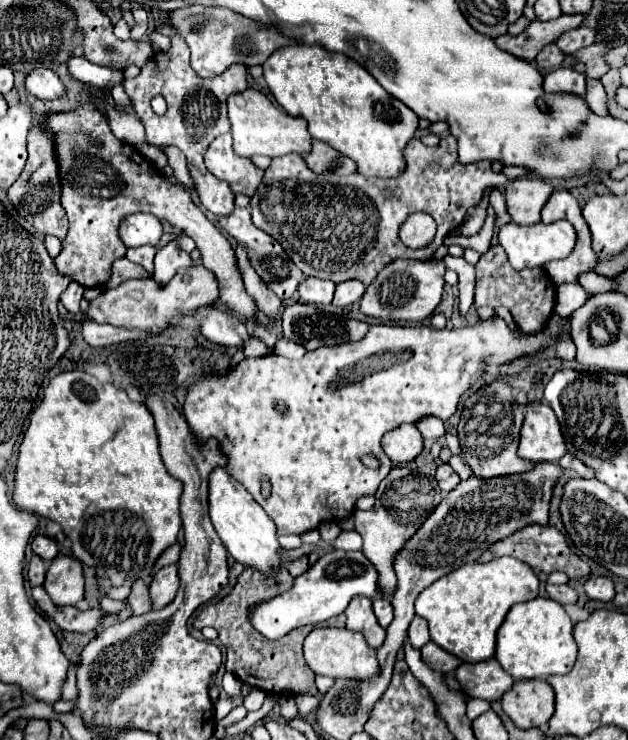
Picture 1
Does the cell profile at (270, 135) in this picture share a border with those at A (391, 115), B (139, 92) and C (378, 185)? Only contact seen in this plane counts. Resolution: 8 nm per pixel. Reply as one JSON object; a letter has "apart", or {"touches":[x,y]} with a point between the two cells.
{"A":{"touches":[291,114]},"B":{"touches":[226,107]},"C":{"touches":[289,153]}}

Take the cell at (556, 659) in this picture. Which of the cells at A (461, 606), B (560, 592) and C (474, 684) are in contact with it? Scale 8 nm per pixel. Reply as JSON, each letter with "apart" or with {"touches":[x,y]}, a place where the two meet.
{"A":{"touches":[503,621]},"B":{"touches":[555,600]},"C":{"touches":[504,668]}}

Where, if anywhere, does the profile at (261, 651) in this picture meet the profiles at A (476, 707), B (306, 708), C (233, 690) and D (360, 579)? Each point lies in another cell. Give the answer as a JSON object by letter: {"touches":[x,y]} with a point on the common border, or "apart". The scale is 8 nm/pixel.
{"A":"apart","B":{"touches":[308,693]},"C":{"touches":[235,676]},"D":{"touches":[264,602]}}

